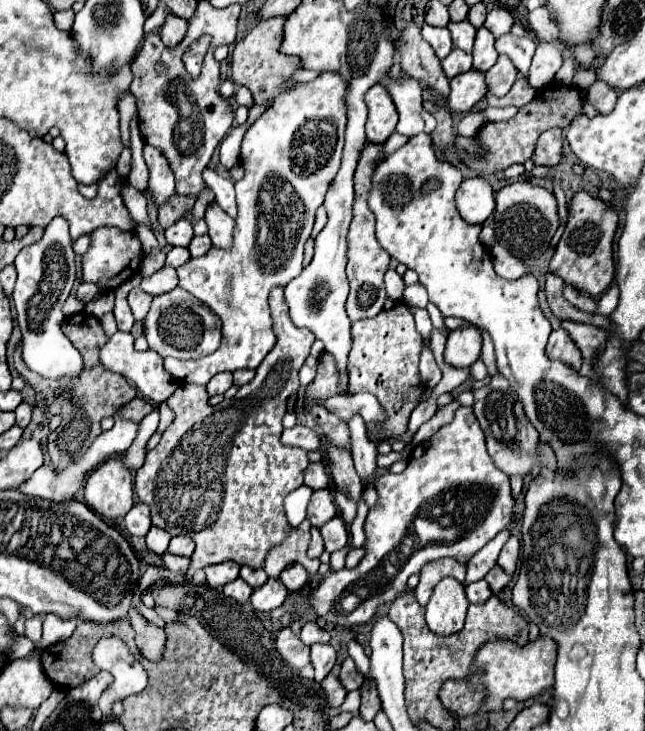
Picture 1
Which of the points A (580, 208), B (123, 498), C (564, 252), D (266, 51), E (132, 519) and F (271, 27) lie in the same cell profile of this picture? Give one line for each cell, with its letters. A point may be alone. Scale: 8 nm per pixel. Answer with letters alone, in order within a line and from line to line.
A C
B
D F
E

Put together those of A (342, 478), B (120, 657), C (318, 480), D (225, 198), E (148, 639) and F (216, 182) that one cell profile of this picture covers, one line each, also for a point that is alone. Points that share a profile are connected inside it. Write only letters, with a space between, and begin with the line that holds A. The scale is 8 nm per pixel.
A
B
C
D F
E

